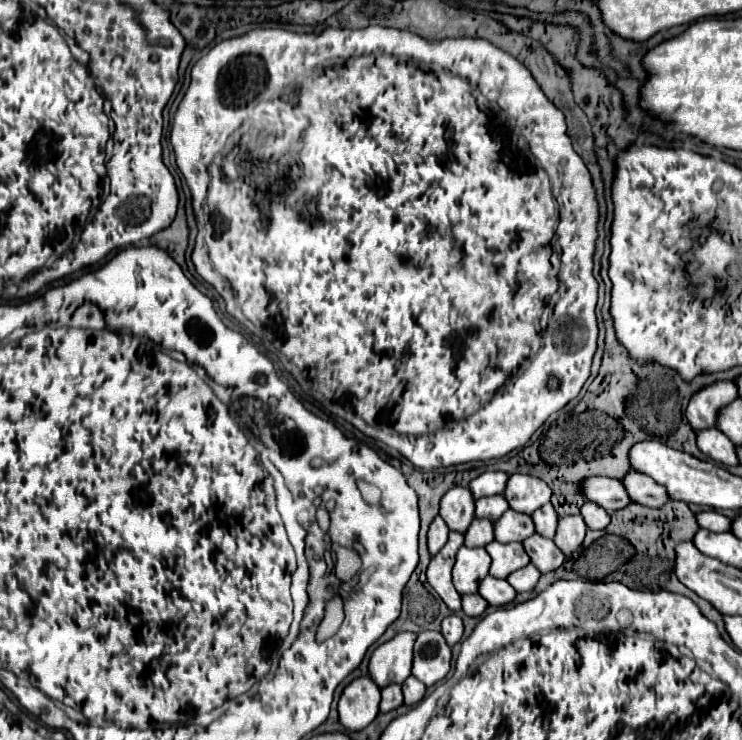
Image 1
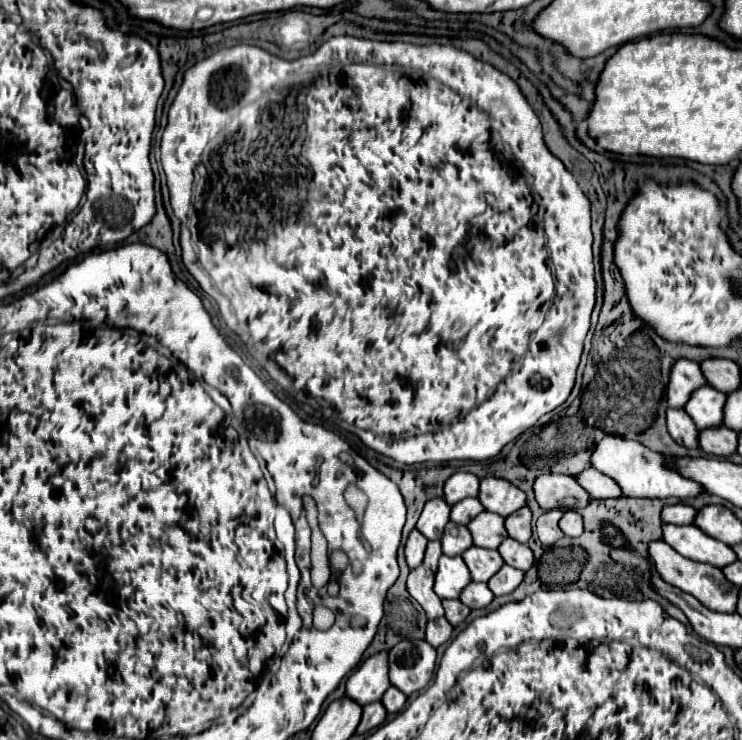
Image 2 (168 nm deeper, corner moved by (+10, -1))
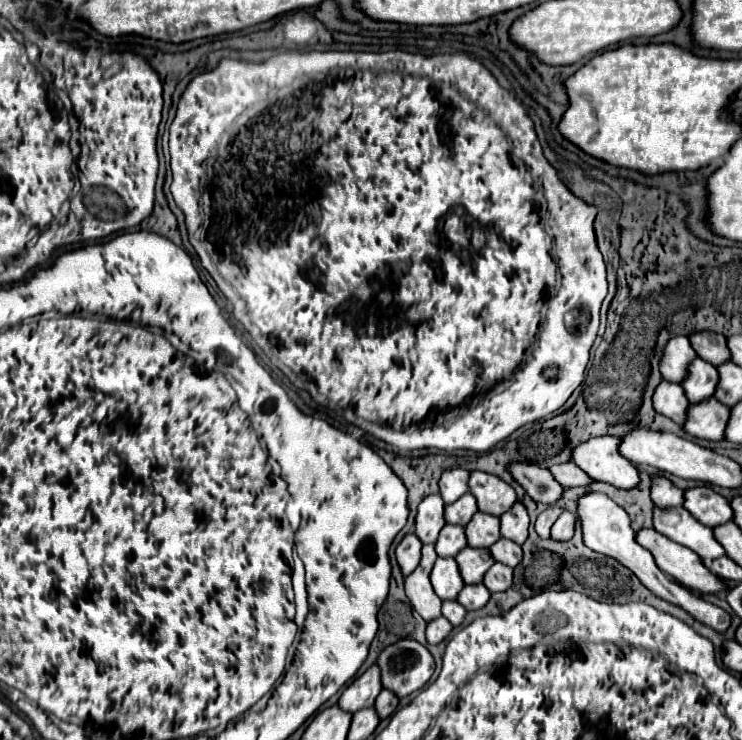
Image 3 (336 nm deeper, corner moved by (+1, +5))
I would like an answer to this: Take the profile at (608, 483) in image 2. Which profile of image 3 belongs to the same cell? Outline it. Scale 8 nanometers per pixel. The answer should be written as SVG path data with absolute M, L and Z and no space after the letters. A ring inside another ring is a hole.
M571 461L561 465L549 465L547 469L553 475L553 479L563 487L577 487L577 485L591 483L591 479L585 477L585 473L581 473L581 469L577 469Z

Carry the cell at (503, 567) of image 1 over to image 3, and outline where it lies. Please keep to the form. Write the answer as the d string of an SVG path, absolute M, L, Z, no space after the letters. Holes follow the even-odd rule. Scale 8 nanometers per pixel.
M465 547L455 555L459 575L465 585L477 585L483 581L485 571L495 563L493 557L489 557L487 549L473 549Z

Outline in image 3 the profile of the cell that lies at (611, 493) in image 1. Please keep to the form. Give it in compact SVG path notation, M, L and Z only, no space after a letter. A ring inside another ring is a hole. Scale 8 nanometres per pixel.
M509 463L507 473L525 489L525 493L533 501L553 503L565 491L561 485L557 485L557 481L553 481L553 477L549 477L549 473L545 473L543 467L537 467L537 465Z

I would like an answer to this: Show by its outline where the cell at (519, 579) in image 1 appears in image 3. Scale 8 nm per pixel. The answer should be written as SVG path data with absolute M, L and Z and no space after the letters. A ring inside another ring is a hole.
M493 565L485 577L483 577L483 585L491 591L491 593L497 593L497 591L505 591L511 587L511 581L513 581L513 569L507 567L507 565Z

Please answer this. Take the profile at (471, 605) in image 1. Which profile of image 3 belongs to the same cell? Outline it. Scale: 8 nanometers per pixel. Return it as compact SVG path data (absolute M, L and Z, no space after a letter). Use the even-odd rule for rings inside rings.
M443 601L443 605L441 605L441 615L453 625L453 627L457 627L457 625L461 625L461 621L465 619L465 609L461 609L461 605L457 605L457 601Z

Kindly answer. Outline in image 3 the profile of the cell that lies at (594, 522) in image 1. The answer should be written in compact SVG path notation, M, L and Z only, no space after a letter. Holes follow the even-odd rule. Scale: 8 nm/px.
M563 511L561 517L551 527L551 539L555 539L555 541L569 541L569 537L573 537L575 521L577 519L573 517L571 511Z

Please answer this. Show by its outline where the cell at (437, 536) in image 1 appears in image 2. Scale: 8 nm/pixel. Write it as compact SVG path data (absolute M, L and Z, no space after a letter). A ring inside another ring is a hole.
M414 529L408 537L408 543L406 543L406 561L408 561L410 569L416 569L422 563L426 545L428 545L428 539L418 529Z

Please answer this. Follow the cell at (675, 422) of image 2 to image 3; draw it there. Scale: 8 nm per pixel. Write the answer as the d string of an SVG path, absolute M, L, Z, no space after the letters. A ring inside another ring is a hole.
M661 381L653 393L653 409L669 419L673 419L677 425L683 425L685 413L687 413L689 401L681 389L679 383Z

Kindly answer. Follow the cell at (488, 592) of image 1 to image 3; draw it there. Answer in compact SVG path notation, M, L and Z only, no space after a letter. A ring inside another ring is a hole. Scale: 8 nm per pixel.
M483 583L465 585L457 597L457 603L463 605L467 611L473 611L473 609L481 609L489 601L489 597L491 597L491 593L489 593L489 589L485 589Z

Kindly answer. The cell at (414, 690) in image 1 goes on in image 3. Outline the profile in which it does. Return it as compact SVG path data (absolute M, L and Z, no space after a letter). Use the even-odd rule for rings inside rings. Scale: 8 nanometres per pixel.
M383 689L379 695L377 695L377 699L375 699L375 713L377 713L377 717L379 719L385 719L385 717L389 717L395 709L397 709L397 703L399 703L399 699L393 695L393 693L389 693L387 689Z

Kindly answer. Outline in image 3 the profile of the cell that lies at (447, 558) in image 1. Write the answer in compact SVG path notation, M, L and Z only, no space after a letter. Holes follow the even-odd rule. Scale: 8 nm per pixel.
M423 545L421 563L409 577L405 577L405 595L411 601L411 607L427 623L441 617L441 601L439 597L435 597L433 587L429 585L429 569L433 567L435 559L437 559L437 553L433 545Z

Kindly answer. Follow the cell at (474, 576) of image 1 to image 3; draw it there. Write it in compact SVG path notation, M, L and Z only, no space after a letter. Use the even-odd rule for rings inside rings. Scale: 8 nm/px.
M437 559L433 569L431 569L429 579L431 579L435 595L441 601L455 599L457 593L463 589L461 575L457 573L457 565L453 559Z

